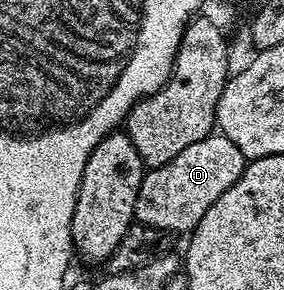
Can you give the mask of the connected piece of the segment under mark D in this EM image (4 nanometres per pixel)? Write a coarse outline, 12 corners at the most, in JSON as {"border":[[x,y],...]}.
{"border":[[209,135],[145,172],[135,220],[195,229],[246,158]]}

